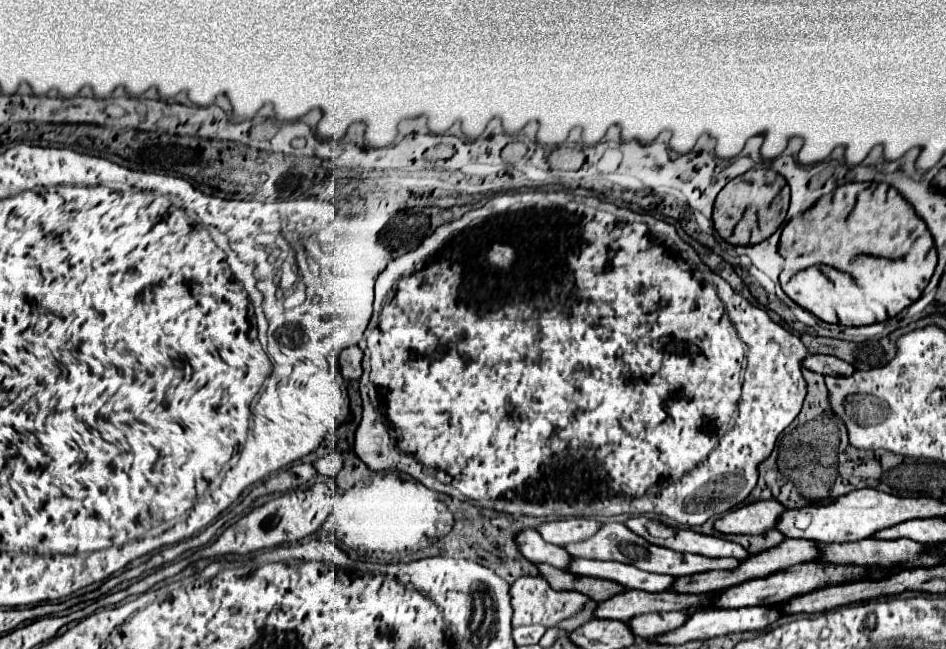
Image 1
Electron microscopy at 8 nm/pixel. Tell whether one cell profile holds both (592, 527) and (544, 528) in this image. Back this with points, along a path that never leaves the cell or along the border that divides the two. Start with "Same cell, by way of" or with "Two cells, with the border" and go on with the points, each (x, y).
Same cell, by way of (564, 535)

